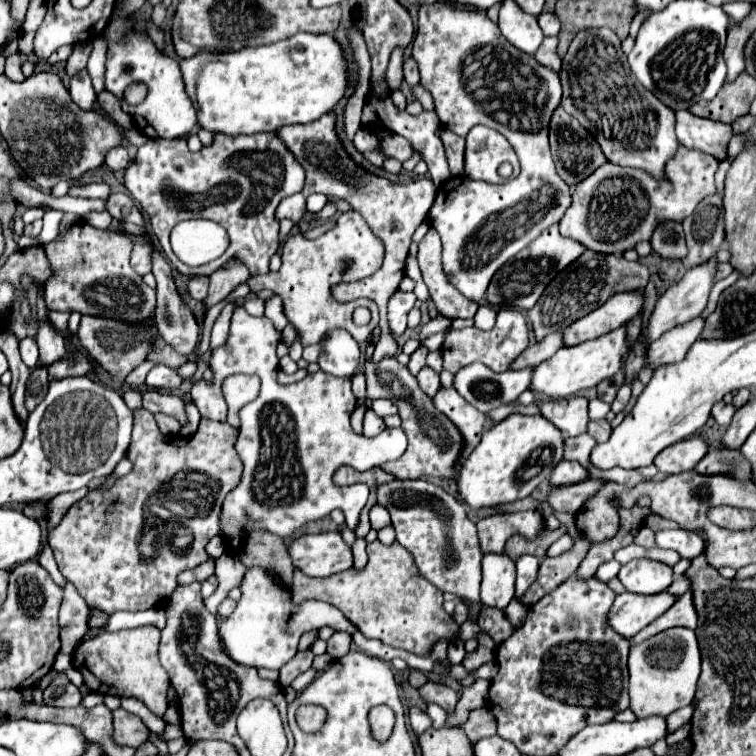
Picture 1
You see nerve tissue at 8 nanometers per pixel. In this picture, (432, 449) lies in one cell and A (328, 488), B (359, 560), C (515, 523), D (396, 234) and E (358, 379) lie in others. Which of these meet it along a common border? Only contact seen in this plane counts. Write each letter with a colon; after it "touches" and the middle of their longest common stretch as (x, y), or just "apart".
A: touches (403, 452)
B: apart
C: apart
D: touches (382, 359)
E: touches (365, 387)

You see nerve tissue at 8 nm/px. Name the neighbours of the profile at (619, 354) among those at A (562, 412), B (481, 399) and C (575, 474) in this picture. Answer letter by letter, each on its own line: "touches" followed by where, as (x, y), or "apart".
A: touches (565, 396)
B: touches (531, 376)
C: apart

